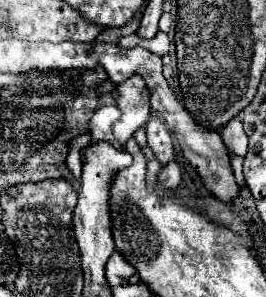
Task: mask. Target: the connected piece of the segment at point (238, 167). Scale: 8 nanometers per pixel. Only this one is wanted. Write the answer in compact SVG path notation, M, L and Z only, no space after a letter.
M229 155L231 159L231 167L234 170L234 175L236 181L240 187L246 187L244 175L243 175L243 160L242 157L237 157L236 155Z

